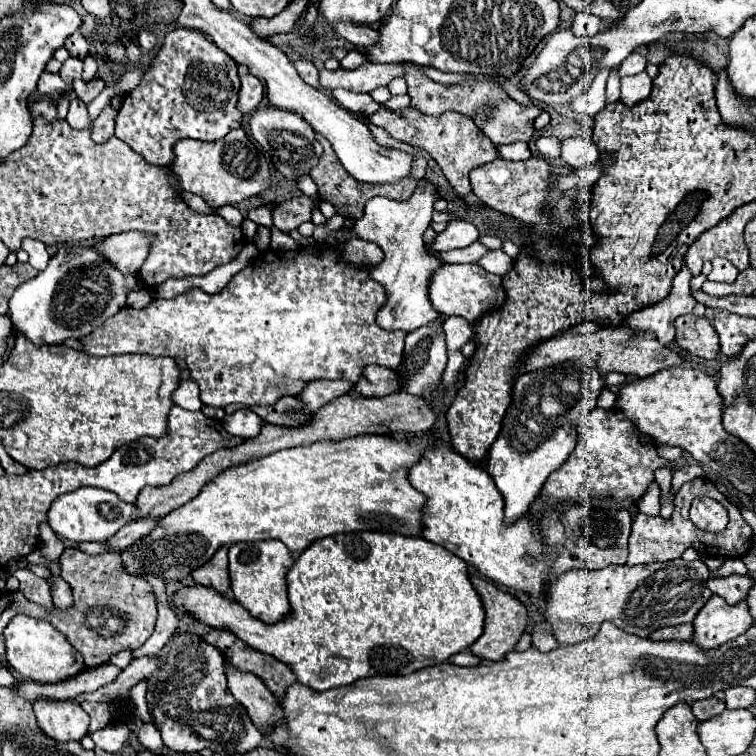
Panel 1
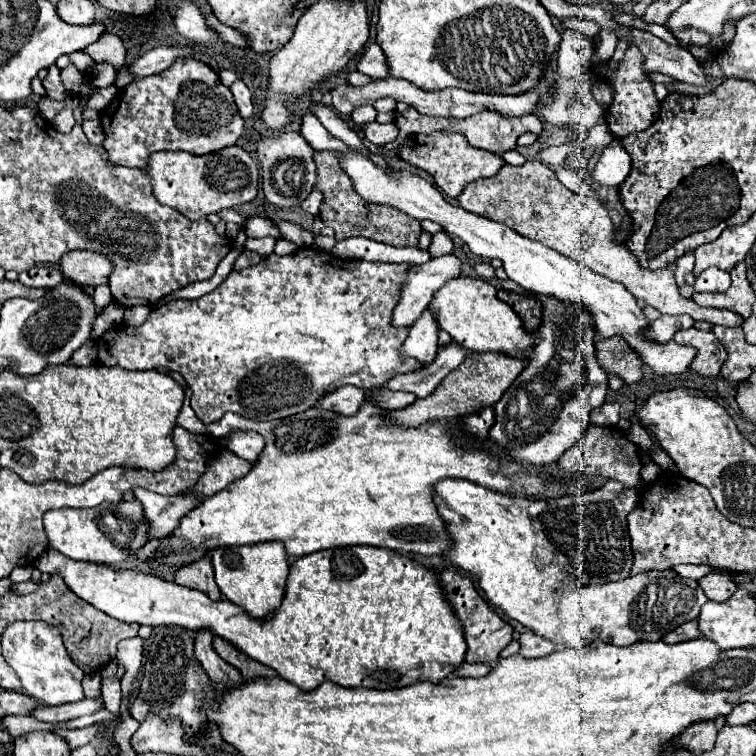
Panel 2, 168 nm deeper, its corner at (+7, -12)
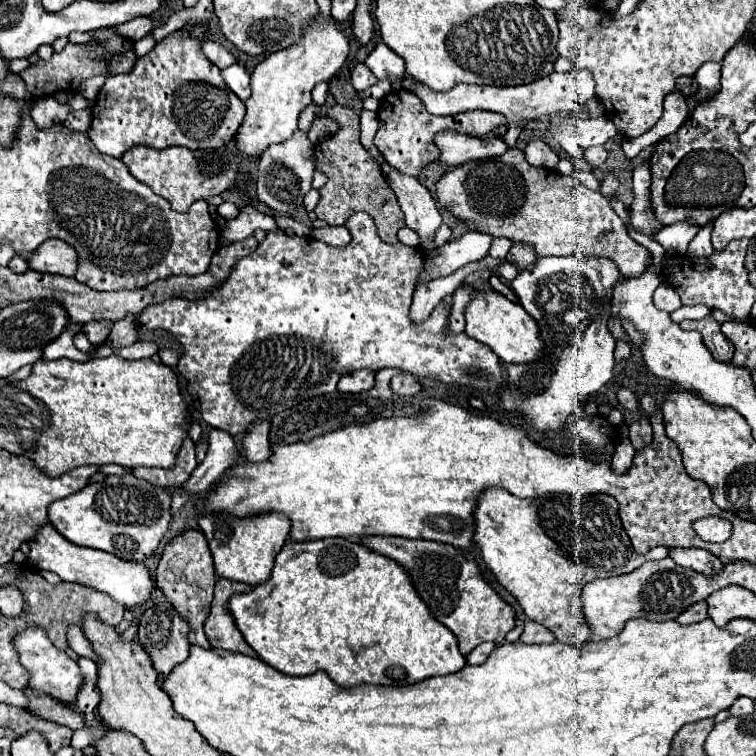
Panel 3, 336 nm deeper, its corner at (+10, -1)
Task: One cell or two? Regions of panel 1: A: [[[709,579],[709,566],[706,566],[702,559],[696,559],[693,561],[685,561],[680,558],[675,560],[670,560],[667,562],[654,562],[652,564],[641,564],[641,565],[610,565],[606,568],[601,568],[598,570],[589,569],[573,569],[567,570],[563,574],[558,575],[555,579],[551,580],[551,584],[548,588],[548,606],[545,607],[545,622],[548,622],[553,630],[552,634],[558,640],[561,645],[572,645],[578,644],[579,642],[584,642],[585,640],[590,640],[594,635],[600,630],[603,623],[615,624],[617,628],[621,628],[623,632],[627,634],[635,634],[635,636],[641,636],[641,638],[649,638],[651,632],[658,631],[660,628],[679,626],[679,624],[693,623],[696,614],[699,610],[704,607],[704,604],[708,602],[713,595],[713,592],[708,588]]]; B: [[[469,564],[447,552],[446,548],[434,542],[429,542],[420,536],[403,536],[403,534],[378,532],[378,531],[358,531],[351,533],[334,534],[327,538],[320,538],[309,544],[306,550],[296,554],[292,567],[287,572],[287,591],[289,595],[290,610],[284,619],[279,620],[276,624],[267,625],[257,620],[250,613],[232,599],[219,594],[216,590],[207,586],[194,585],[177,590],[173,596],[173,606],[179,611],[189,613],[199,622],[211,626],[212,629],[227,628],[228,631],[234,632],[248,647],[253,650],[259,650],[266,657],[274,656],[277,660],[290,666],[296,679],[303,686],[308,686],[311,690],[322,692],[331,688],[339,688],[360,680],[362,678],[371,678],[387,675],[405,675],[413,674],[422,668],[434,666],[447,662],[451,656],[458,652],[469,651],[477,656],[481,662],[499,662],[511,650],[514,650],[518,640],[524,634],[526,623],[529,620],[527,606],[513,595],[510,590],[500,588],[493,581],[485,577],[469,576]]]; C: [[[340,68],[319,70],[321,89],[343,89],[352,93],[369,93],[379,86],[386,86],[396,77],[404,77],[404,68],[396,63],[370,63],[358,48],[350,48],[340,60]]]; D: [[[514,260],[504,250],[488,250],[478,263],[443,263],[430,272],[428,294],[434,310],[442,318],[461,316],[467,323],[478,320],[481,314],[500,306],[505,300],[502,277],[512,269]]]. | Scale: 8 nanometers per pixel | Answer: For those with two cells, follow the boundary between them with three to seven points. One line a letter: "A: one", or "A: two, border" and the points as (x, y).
A: one
B: two, border (470, 576), (473, 588), (483, 605), (484, 619), (483, 630), (467, 650)
C: two, border (366, 61), (352, 69), (341, 68)
D: two, border (477, 263), (479, 267), (501, 277)

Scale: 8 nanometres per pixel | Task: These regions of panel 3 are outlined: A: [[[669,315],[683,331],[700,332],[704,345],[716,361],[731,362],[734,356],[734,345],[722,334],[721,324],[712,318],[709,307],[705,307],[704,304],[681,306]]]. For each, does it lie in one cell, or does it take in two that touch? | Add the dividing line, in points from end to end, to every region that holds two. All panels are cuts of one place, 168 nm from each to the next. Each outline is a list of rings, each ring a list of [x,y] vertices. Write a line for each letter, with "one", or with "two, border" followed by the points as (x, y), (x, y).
A: two, border (710, 315), (708, 314), (696, 319), (684, 319), (678, 323)

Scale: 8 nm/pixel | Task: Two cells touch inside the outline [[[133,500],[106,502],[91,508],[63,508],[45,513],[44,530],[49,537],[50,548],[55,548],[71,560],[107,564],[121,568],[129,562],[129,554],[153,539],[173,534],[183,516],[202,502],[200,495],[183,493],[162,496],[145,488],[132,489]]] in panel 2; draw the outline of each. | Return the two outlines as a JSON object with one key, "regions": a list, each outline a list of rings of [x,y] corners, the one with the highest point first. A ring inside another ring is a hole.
{"regions":[[[[141,487],[132,489],[132,493],[134,499],[140,500],[143,504],[145,517],[150,525],[148,541],[173,534],[183,516],[202,502],[202,497],[194,493],[162,496]]],[[[140,500],[106,502],[91,508],[63,508],[45,513],[44,530],[50,548],[55,548],[71,560],[107,564],[121,568],[129,562],[129,554],[148,542],[150,529]]]]}

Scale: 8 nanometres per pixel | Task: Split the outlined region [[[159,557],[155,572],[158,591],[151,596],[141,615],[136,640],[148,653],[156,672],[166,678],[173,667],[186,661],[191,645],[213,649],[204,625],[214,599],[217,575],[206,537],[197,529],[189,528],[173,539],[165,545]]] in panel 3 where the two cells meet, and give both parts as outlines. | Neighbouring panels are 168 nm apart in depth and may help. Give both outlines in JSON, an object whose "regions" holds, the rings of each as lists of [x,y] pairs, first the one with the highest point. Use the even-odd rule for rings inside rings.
{"regions":[[[[189,528],[168,545],[165,545],[159,557],[160,562],[155,572],[158,591],[163,592],[163,595],[172,603],[178,614],[188,623],[189,633],[187,637],[189,643],[202,647],[202,649],[213,649],[207,640],[204,625],[214,599],[217,575],[204,533]]],[[[157,591],[151,596],[139,621],[136,640],[148,653],[156,672],[162,678],[166,678],[167,674],[172,673],[173,667],[186,661],[190,654],[191,643],[187,637],[189,633],[188,623],[183,620],[183,617],[178,614],[178,611],[161,591]]]]}

